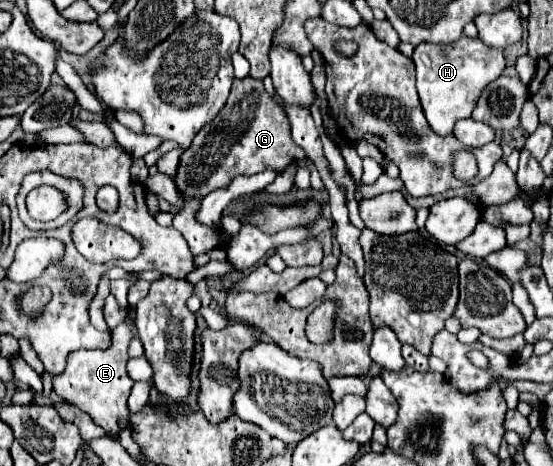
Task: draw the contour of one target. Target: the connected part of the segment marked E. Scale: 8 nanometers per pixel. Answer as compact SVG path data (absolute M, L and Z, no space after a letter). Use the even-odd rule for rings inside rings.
M135 309L127 315L127 319L113 329L113 341L111 347L105 351L87 351L77 349L67 355L67 367L61 375L53 379L53 391L73 405L77 405L81 411L89 413L93 423L103 427L111 439L117 439L117 435L123 431L121 423L129 423L129 405L127 397L133 387L133 379L127 373L127 349L131 339L135 337Z

